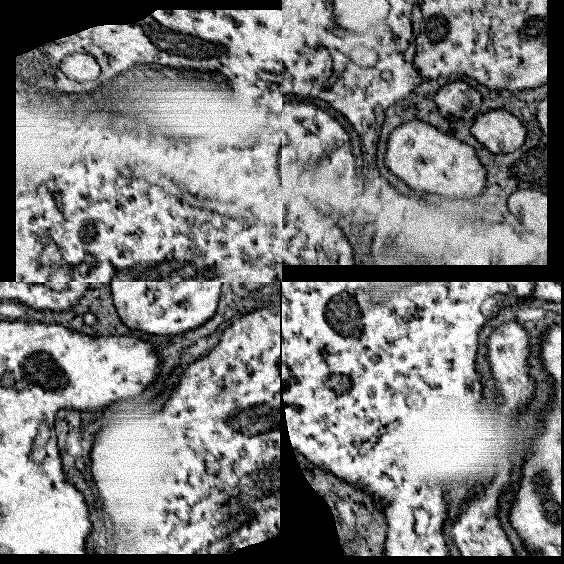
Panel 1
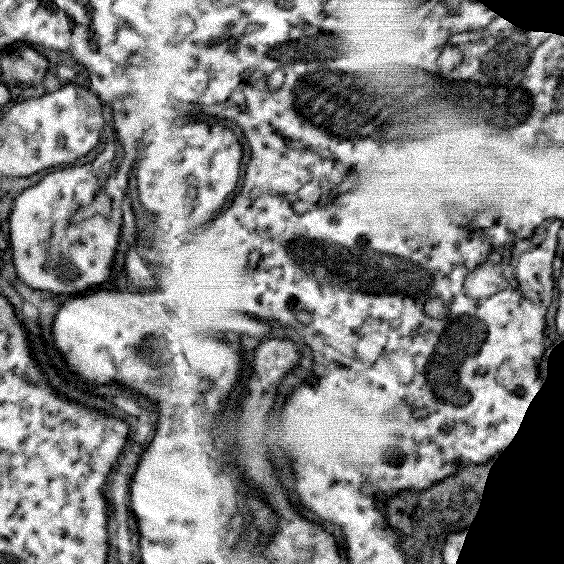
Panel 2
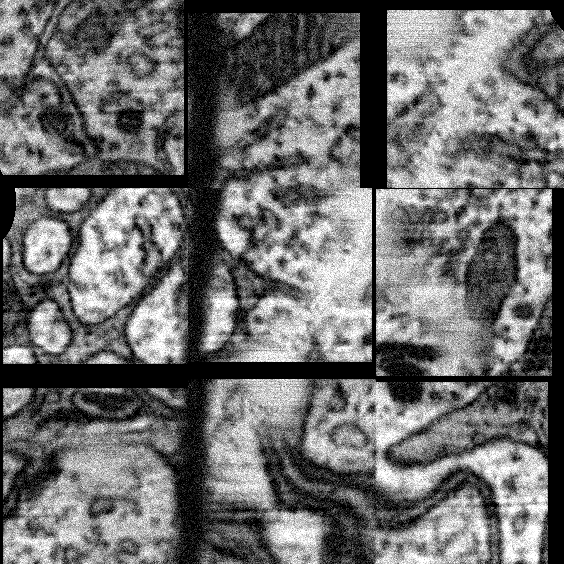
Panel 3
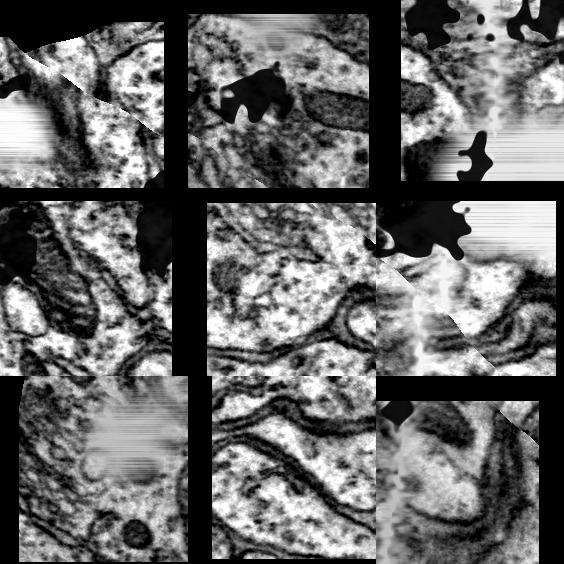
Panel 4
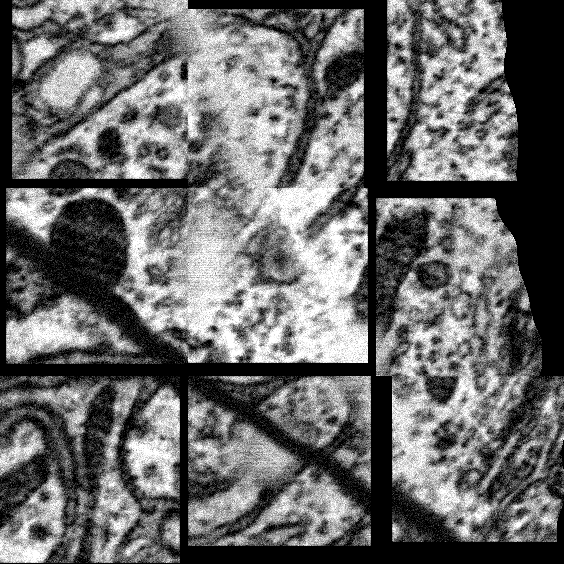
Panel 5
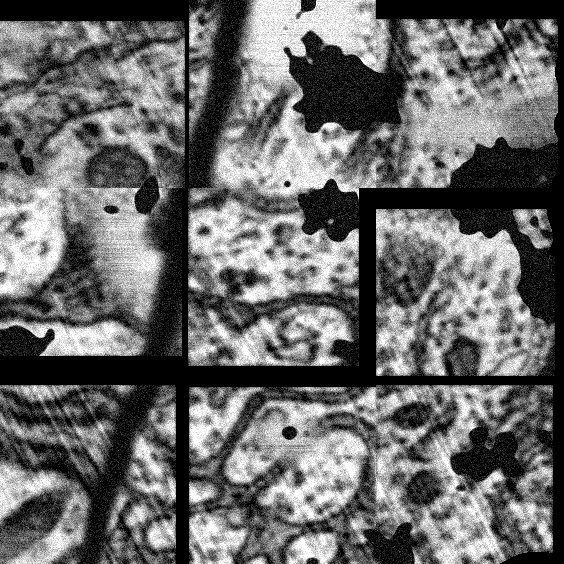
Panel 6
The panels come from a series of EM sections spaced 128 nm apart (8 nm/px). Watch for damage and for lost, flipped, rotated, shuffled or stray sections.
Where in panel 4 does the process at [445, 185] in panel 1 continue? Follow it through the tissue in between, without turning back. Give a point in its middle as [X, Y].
[303, 524]

